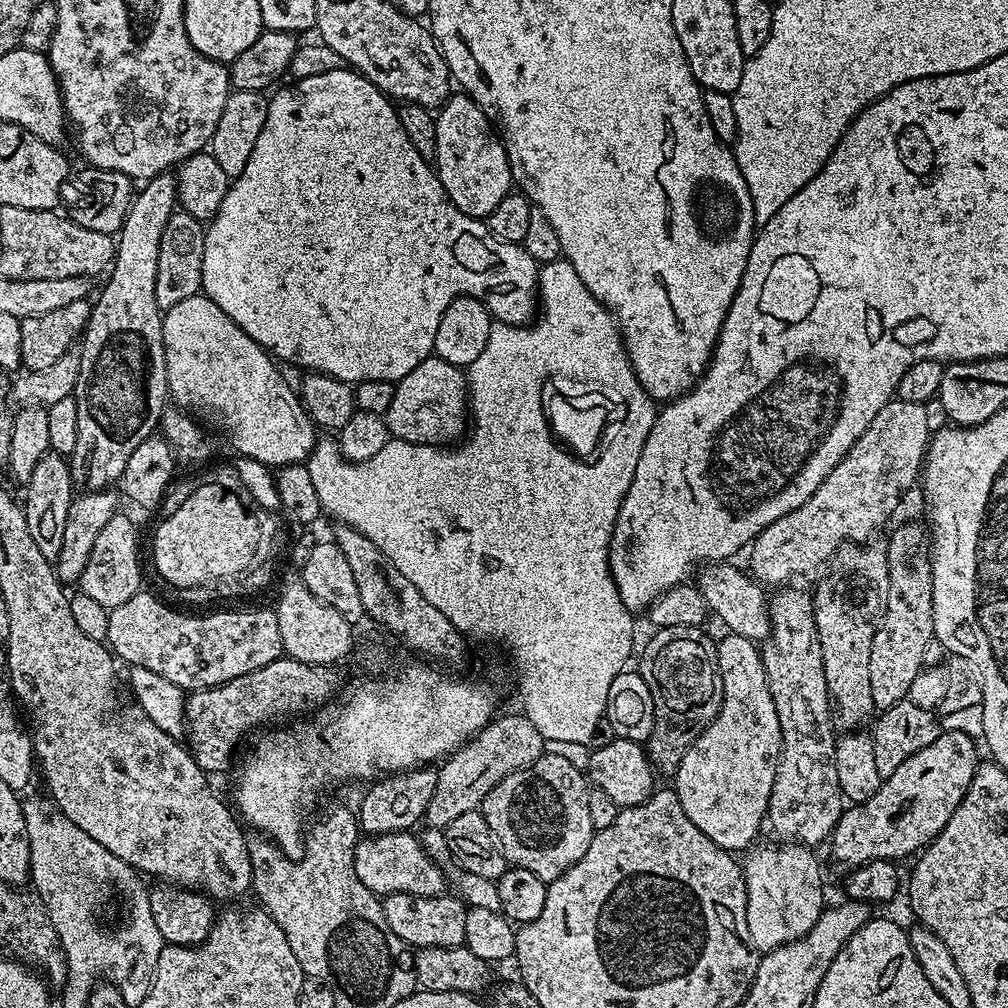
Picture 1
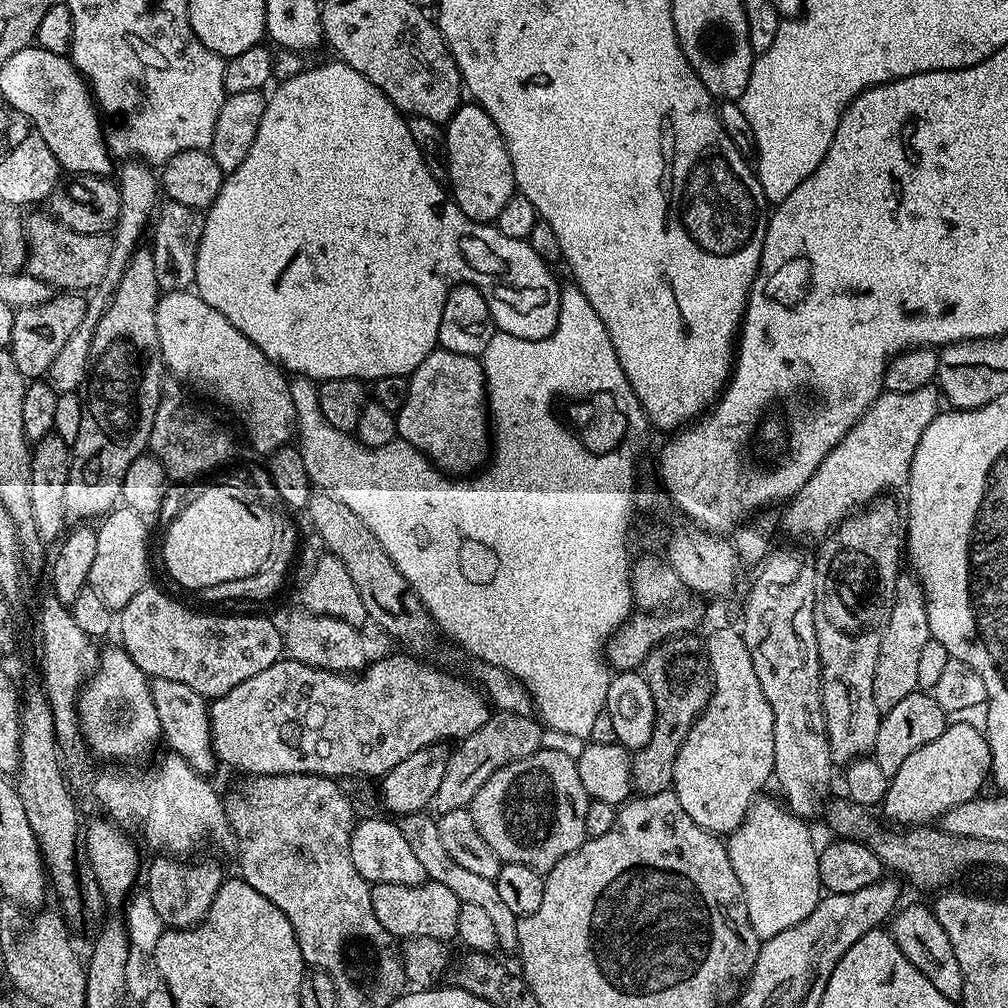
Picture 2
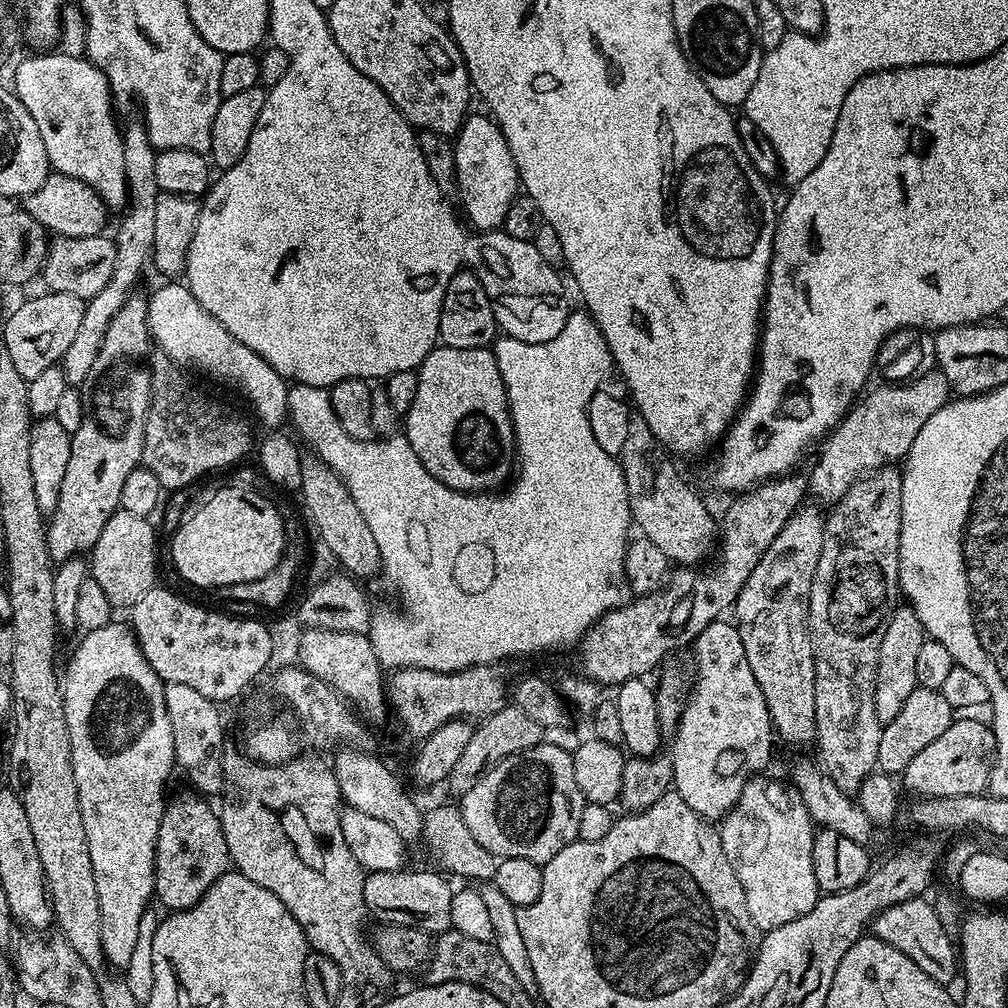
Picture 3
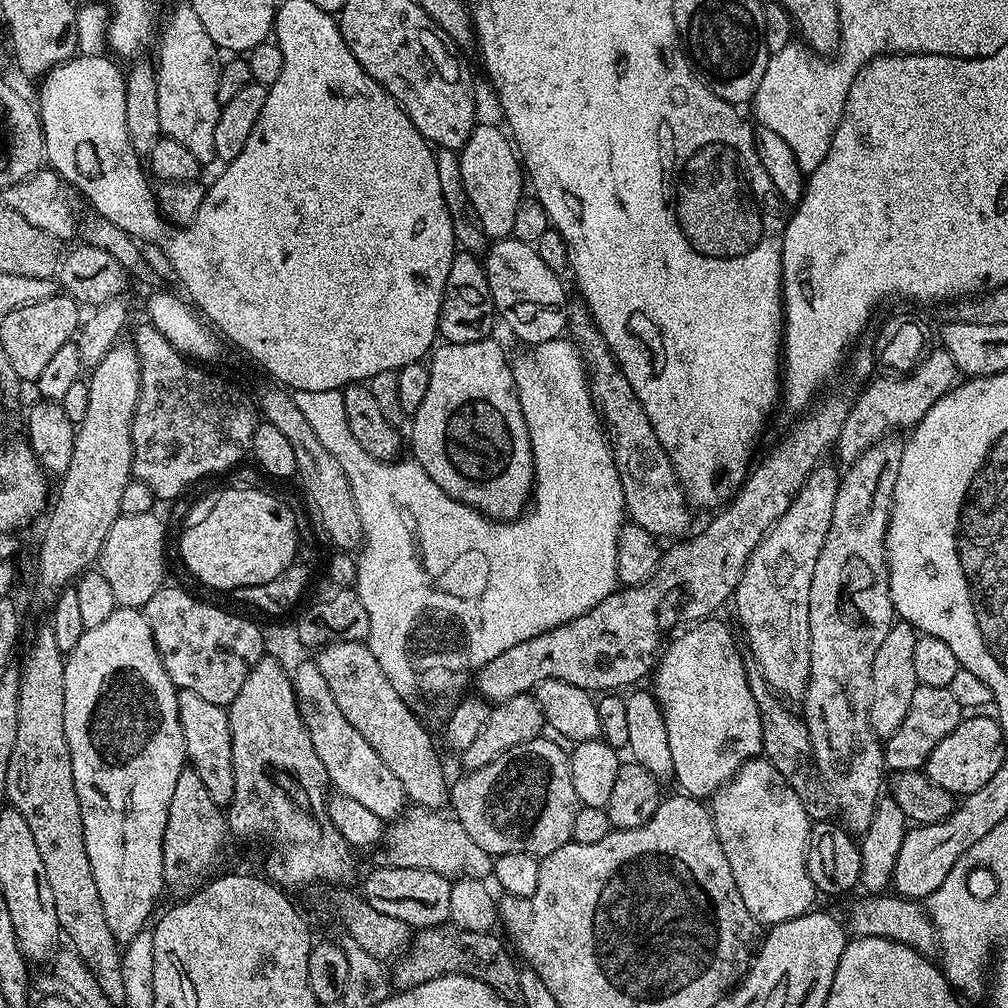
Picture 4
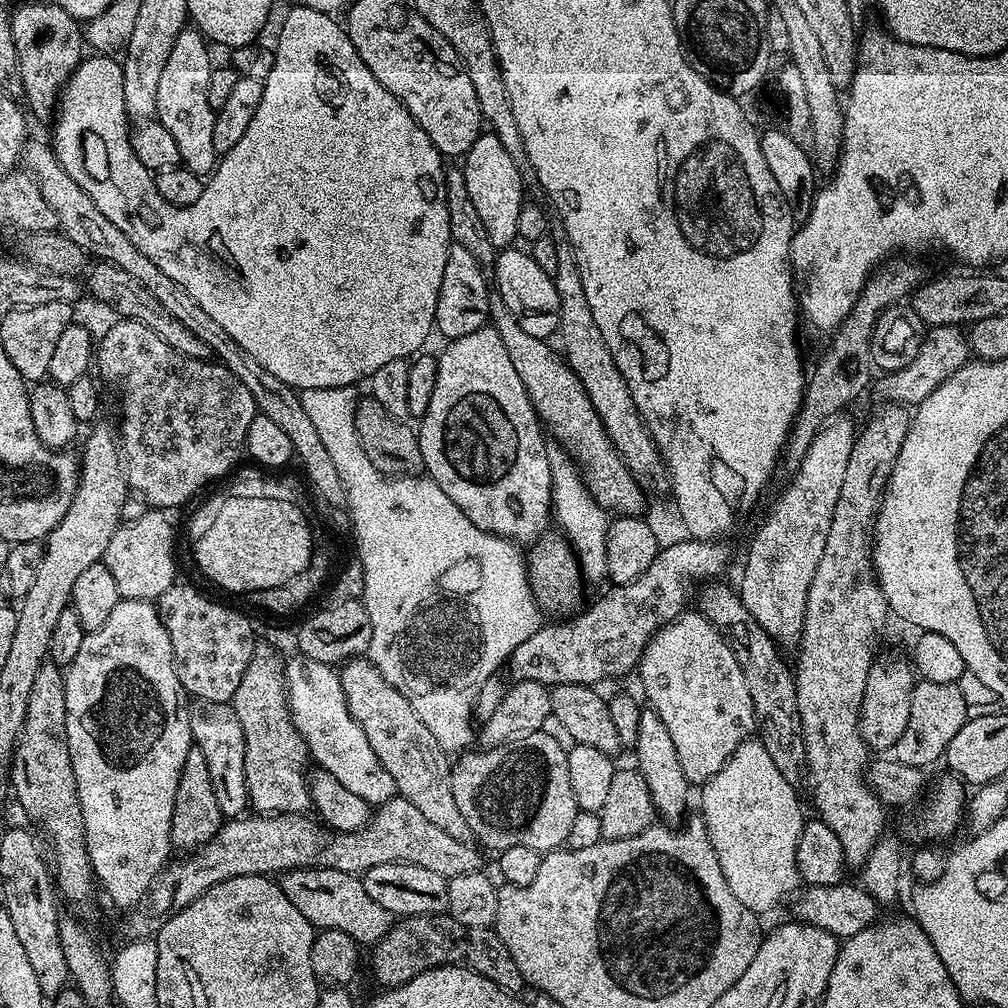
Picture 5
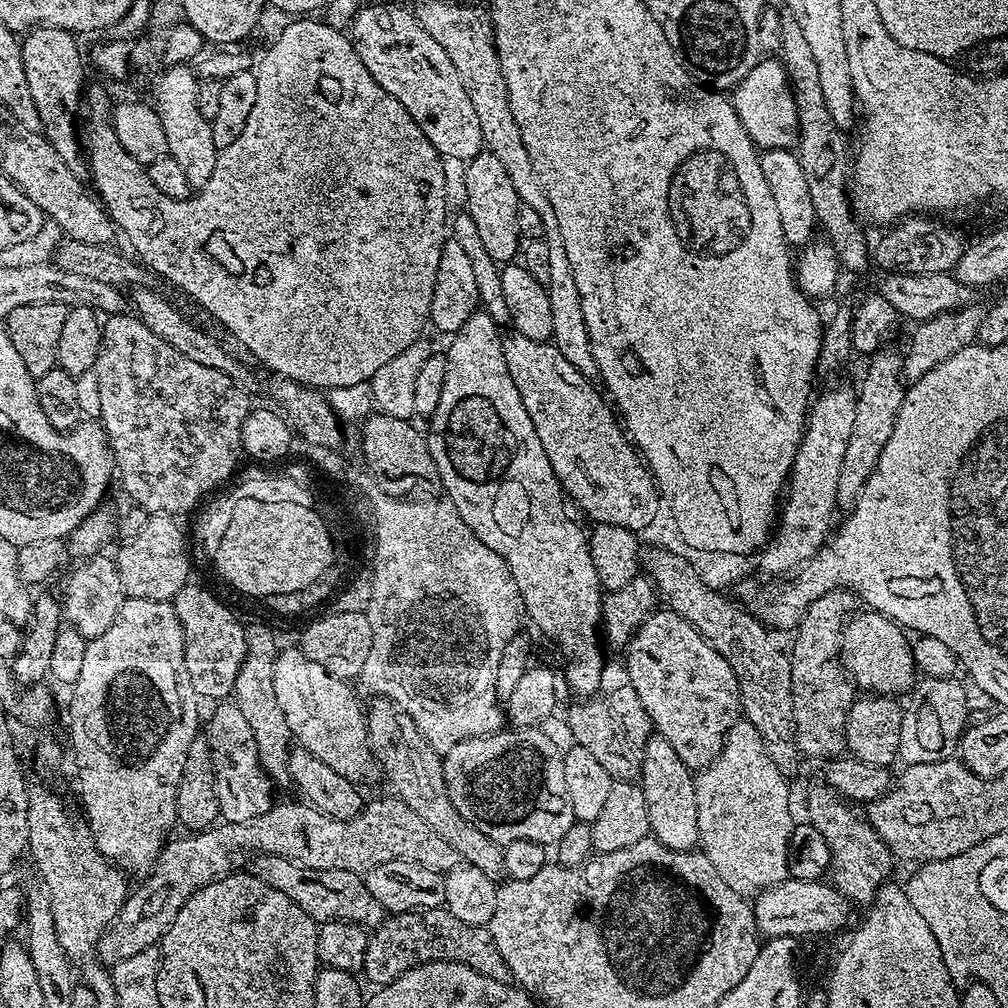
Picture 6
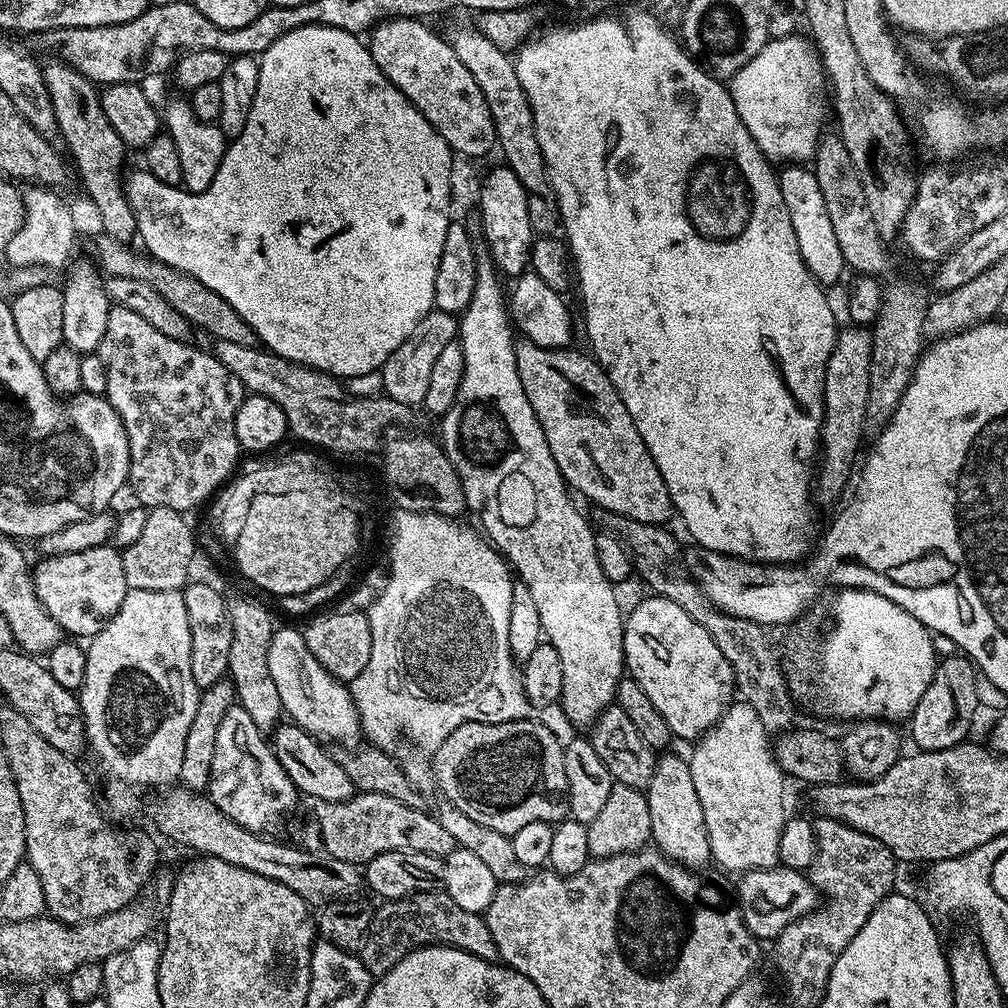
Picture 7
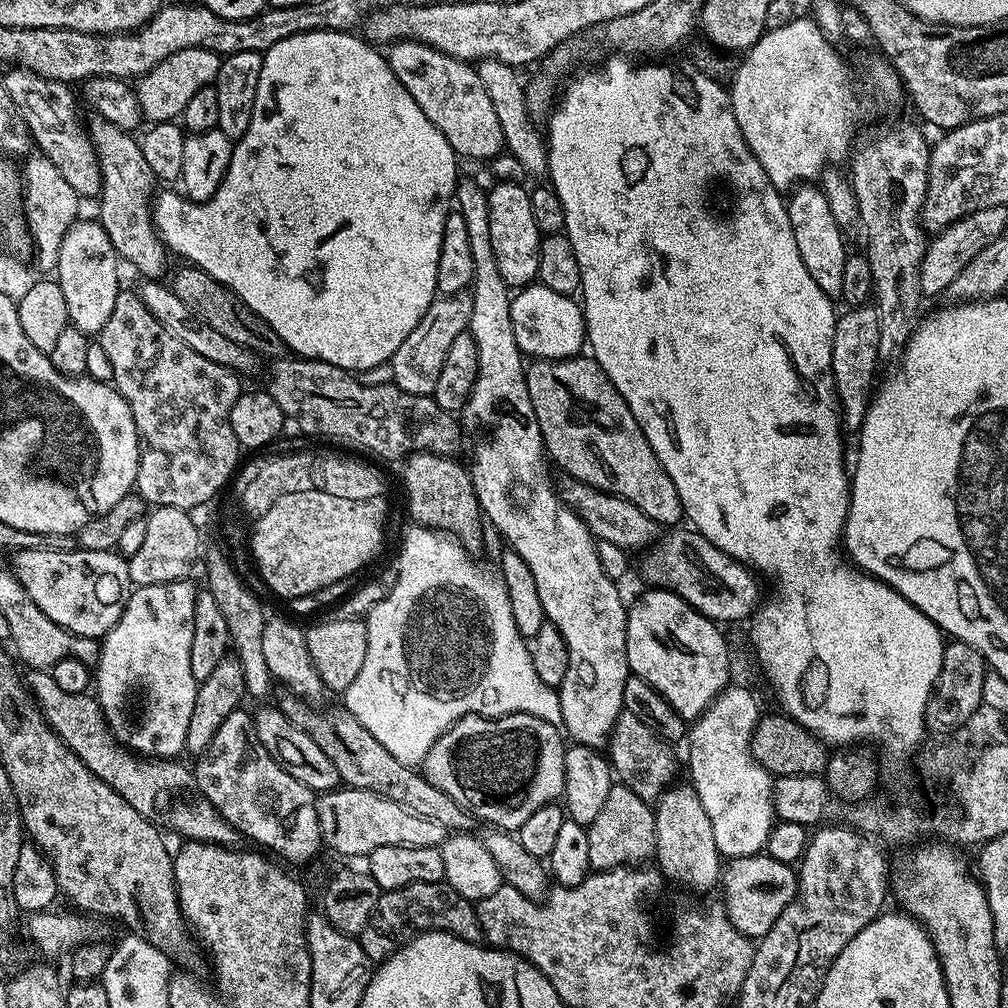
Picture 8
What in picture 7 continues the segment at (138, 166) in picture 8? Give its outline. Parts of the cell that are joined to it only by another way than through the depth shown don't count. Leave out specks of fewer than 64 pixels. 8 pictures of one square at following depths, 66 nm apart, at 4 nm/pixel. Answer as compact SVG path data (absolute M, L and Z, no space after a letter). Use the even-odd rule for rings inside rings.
M59 58L49 60L52 61L48 65L43 65L42 73L44 75L44 85L48 87L48 93L50 94L50 102L54 106L56 132L58 136L64 139L64 144L68 147L69 153L67 152L67 155L70 160L70 155L72 155L72 160L76 163L76 172L80 175L80 180L84 183L84 188L88 191L88 196L92 199L97 214L100 215L100 224L104 227L101 229L116 240L131 241L136 236L136 219L132 213L132 207L128 205L122 183L122 173L125 171L124 151L126 151L124 139L116 133L114 126L110 126L110 122L100 105L100 92L97 85L86 79L82 74L78 74L78 70L74 70L63 60Z

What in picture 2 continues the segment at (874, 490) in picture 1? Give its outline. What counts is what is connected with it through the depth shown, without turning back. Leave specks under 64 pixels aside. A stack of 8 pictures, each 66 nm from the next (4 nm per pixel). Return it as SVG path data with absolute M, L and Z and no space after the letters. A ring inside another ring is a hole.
M929 386L922 390L912 390L910 394L898 394L887 390L869 406L858 418L855 426L840 439L826 454L822 466L810 474L810 482L798 490L798 494L787 501L788 508L779 517L778 524L788 536L820 536L827 537L828 533L847 520L857 510L863 509L873 500L883 497L891 488L903 489L908 482L910 466L914 458L914 450L918 450L918 442L922 442L922 434L926 426L942 408L942 397L935 387Z

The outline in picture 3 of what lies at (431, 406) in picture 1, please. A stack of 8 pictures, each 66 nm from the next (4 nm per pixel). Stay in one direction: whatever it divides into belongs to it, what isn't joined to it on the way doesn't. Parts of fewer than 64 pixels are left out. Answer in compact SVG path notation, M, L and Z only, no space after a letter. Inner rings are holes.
M437 346L429 352L426 359L420 364L416 377L418 378L418 391L414 394L414 403L410 406L410 410L403 413L402 436L403 439L408 441L408 444L414 450L414 454L418 454L422 466L426 466L426 470L434 478L438 478L438 482L442 482L447 488L453 488L455 492L488 494L501 486L507 485L510 477L513 475L516 462L516 435L514 434L514 426L512 425L510 410L508 409L506 386L502 382L502 374L498 370L495 351L491 347L445 348Z

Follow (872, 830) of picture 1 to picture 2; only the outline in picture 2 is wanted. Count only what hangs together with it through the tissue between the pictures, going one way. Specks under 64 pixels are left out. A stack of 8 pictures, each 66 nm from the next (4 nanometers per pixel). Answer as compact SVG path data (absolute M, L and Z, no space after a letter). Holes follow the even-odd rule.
M949 723L934 742L926 742L922 750L914 750L914 754L898 766L898 774L891 776L888 793L882 801L883 819L900 826L931 825L939 821L946 810L977 799L982 792L980 787L989 783L991 771L987 735L972 724Z

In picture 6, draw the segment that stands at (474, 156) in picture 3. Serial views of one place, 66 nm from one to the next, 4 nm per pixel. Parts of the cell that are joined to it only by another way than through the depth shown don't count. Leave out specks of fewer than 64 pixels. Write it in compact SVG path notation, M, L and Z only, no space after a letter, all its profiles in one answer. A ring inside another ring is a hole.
M491 150L479 152L473 160L467 161L465 168L468 168L464 172L464 184L468 187L466 212L472 216L475 225L478 226L490 256L499 262L515 261L522 248L522 240L520 244L522 203L509 168L500 155Z

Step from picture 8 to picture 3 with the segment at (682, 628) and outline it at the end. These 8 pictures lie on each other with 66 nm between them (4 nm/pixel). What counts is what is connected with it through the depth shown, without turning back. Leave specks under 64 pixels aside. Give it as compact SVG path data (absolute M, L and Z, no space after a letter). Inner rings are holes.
M721 618L710 622L702 634L698 634L690 645L691 663L694 665L694 679L690 684L690 695L684 704L682 718L676 723L676 730L671 737L672 782L674 790L703 820L719 821L732 811L738 802L742 790L749 778L763 773L772 756L774 729L772 719L762 698L762 690L746 662L746 646L742 646L740 631L735 623Z

